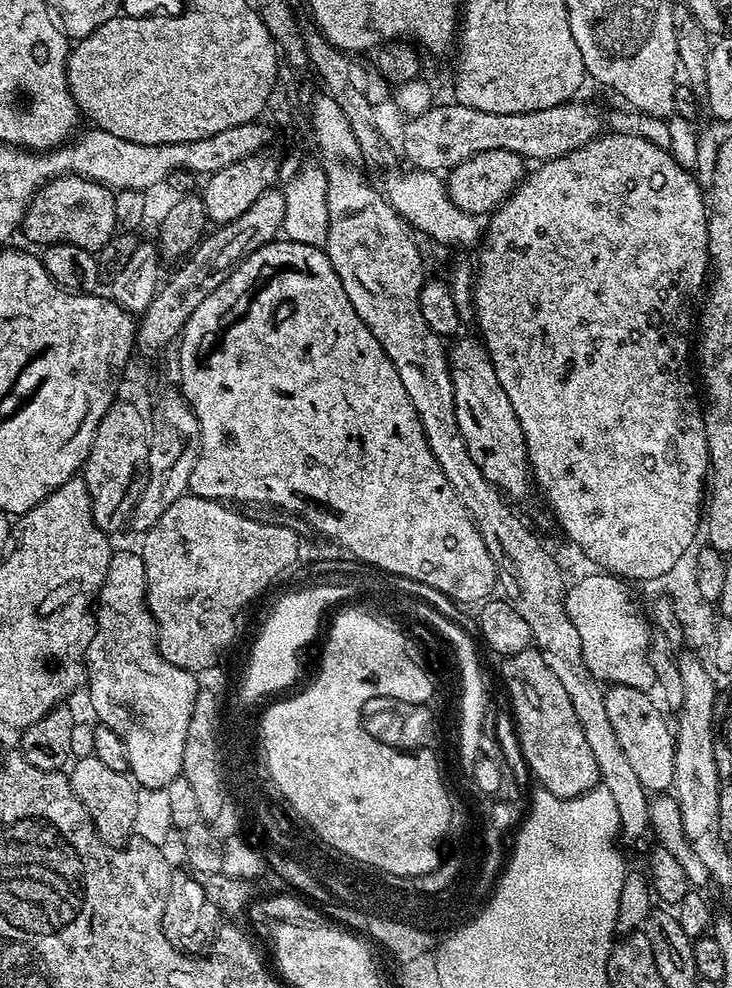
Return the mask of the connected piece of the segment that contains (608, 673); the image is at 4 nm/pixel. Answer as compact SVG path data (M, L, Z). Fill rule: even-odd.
M603 570L593 573L593 576L582 577L566 592L568 617L574 622L574 630L578 630L578 638L582 641L582 658L586 658L586 666L590 666L592 675L601 682L651 689L655 685L655 674L648 656L649 621L640 617L628 593L629 585L621 577Z

